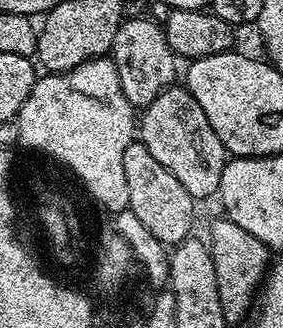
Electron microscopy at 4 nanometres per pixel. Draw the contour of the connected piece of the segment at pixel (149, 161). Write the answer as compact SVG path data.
M141 140L132 141L124 148L124 181L128 184L128 209L163 247L178 247L191 237L195 198L172 172L168 172L168 168L164 168L164 164L160 164L160 160L156 160L156 156L152 156L152 152L148 152Z

